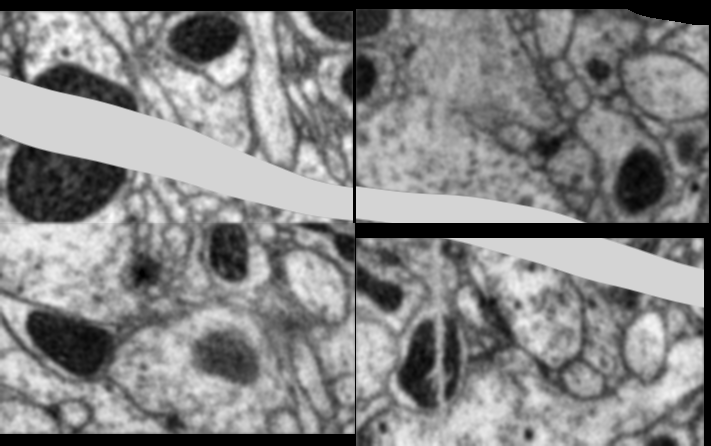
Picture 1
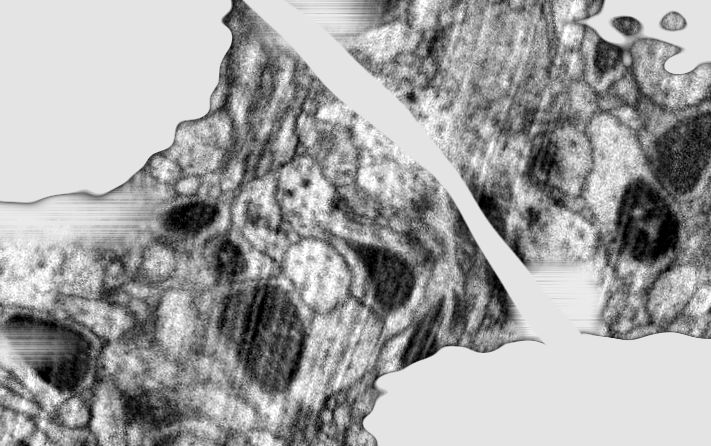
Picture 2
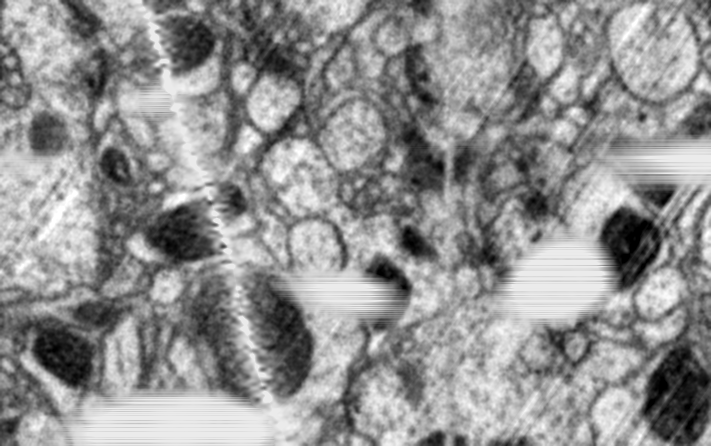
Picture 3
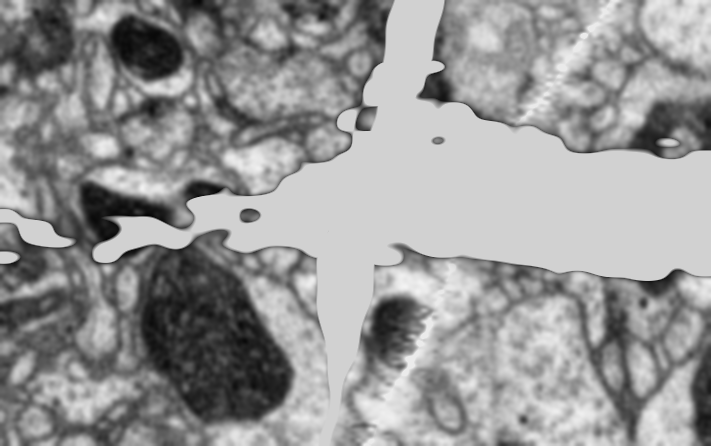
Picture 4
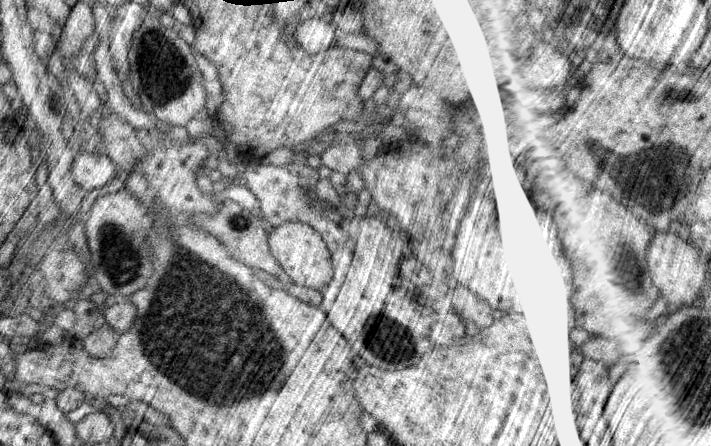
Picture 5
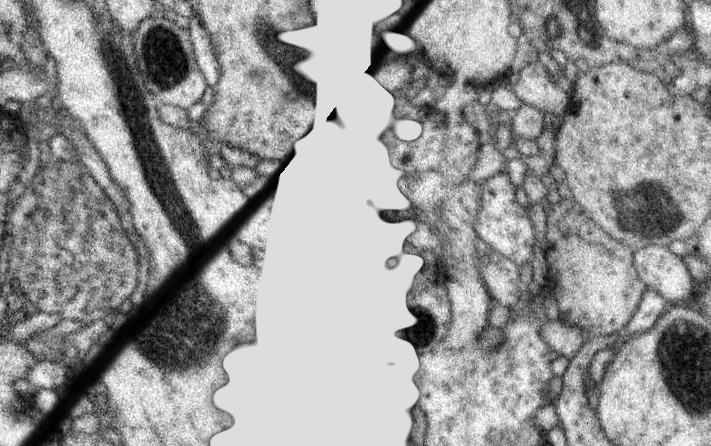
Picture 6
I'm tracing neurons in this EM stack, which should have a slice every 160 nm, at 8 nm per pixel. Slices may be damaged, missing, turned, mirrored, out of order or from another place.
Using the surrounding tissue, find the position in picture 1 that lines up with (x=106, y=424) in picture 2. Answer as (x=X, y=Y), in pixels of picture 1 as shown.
(x=133, y=418)

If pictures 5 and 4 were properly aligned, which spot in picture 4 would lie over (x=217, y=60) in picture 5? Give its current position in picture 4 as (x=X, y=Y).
(x=196, y=44)

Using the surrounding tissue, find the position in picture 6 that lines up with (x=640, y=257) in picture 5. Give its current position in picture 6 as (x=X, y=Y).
(x=636, y=270)

